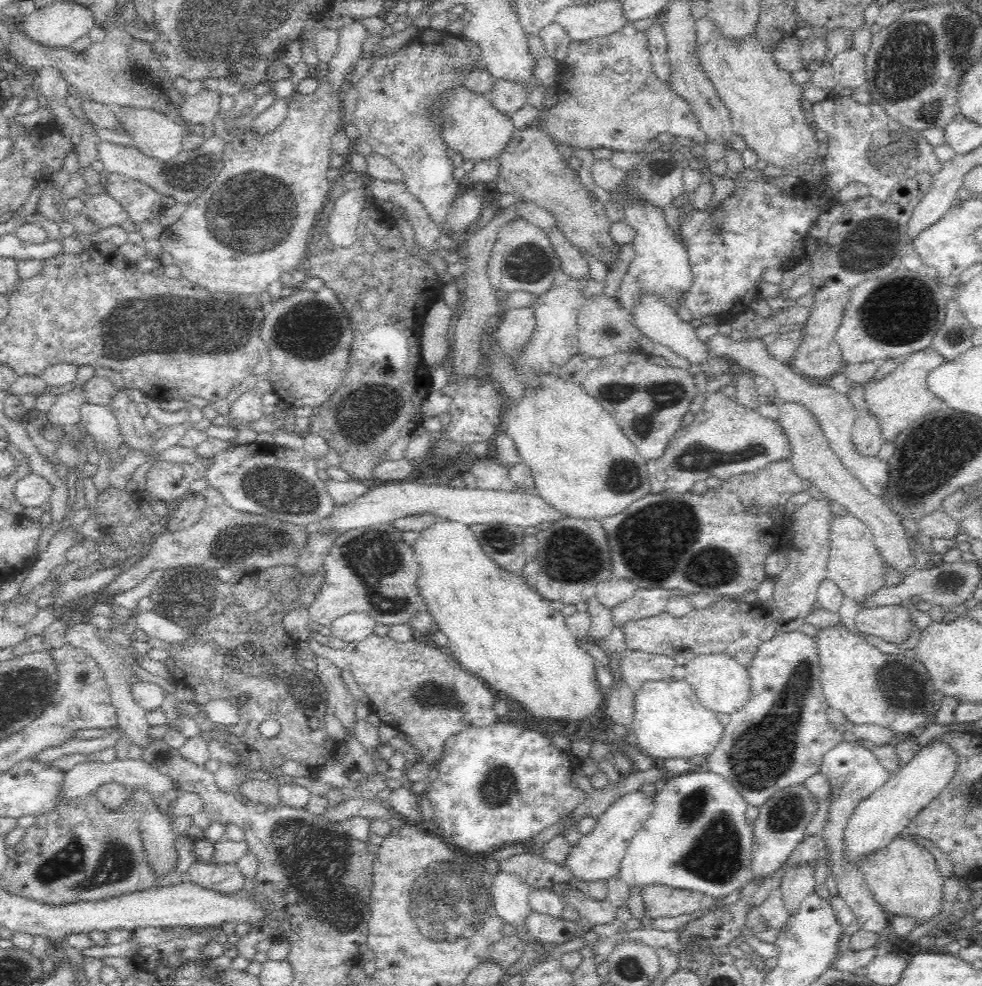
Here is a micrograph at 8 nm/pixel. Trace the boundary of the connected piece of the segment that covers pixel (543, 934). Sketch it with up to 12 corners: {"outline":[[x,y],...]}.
{"outline":[[531,912],[527,929],[542,942],[576,937],[576,919]]}

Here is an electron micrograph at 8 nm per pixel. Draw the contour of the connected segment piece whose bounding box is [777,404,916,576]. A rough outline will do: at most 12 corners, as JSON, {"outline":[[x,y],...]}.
{"outline":[[780,404],[796,474],[864,522],[886,566],[916,556],[902,518],[840,460],[808,408]]}

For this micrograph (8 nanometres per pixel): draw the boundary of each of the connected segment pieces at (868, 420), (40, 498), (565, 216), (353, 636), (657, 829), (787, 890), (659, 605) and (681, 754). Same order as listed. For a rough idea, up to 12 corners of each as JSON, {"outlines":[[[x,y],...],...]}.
{"outlines":[[[865,413],[853,424],[857,456],[876,457],[883,444],[876,421]],[[30,473],[17,482],[15,495],[24,507],[50,502],[56,486]],[[540,127],[504,142],[496,192],[536,202],[581,253],[609,218]],[[364,612],[336,616],[333,637],[347,644],[374,632],[376,622]],[[719,774],[662,782],[616,870],[718,905],[752,877],[749,806]],[[790,867],[778,889],[791,916],[814,890],[815,867]],[[638,588],[612,608],[618,627],[628,618],[658,614],[667,588]],[[684,679],[635,694],[631,730],[660,761],[705,757],[723,726]]]}

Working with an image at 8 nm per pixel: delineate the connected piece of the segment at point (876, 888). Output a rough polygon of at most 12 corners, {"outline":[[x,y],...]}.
{"outline":[[892,840],[860,872],[889,917],[920,926],[949,908],[916,842]]}

